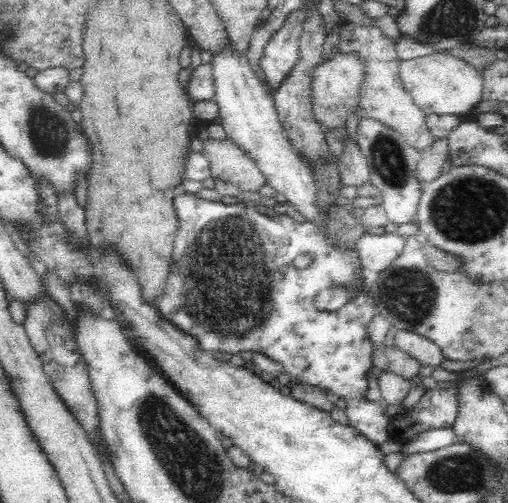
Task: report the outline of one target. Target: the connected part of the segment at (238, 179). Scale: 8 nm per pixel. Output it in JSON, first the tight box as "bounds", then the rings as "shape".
{"bounds":[201,136,265,193],"shape":[[[204,136],[201,153],[207,159],[210,168],[210,175],[219,181],[235,184],[242,193],[247,191],[257,191],[265,183],[264,175],[258,169],[258,166],[247,156],[240,146],[233,143],[229,138],[213,139],[210,136]]]}

